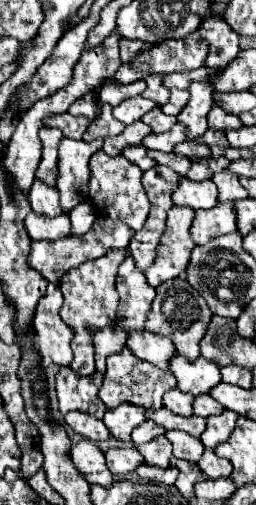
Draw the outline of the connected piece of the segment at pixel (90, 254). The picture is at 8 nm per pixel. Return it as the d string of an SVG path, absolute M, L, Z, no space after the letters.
M99 216L87 234L65 236L61 240L33 240L31 250L29 250L29 266L35 268L37 272L41 272L49 282L57 284L67 270L77 268L87 260L97 260L113 248L127 248L133 234L135 232L129 226L125 226L117 220L111 220L109 216Z

